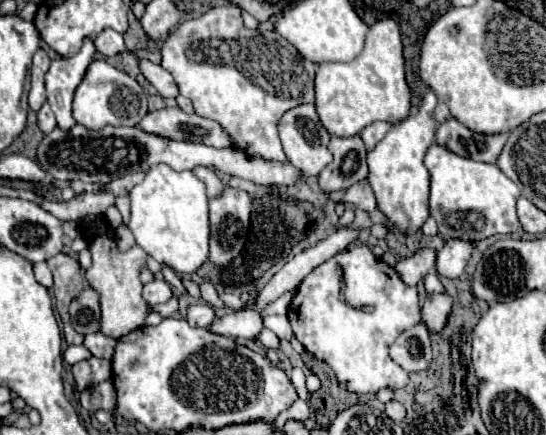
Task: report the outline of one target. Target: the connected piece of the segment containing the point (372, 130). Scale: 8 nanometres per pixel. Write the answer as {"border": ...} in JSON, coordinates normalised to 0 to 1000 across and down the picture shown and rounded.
{"border":[[[683,280],[679,290],[672,290],[665,303],[661,303],[661,317],[668,326],[668,340],[679,345],[716,294],[716,280]]]}

